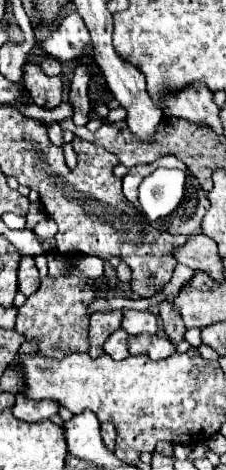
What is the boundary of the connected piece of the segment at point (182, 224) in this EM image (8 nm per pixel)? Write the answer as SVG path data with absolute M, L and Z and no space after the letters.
M187 175L187 187L185 187L185 197L181 201L181 207L169 215L169 227L167 233L173 235L191 235L201 231L201 221L203 215L209 209L207 193L193 181L193 177Z

